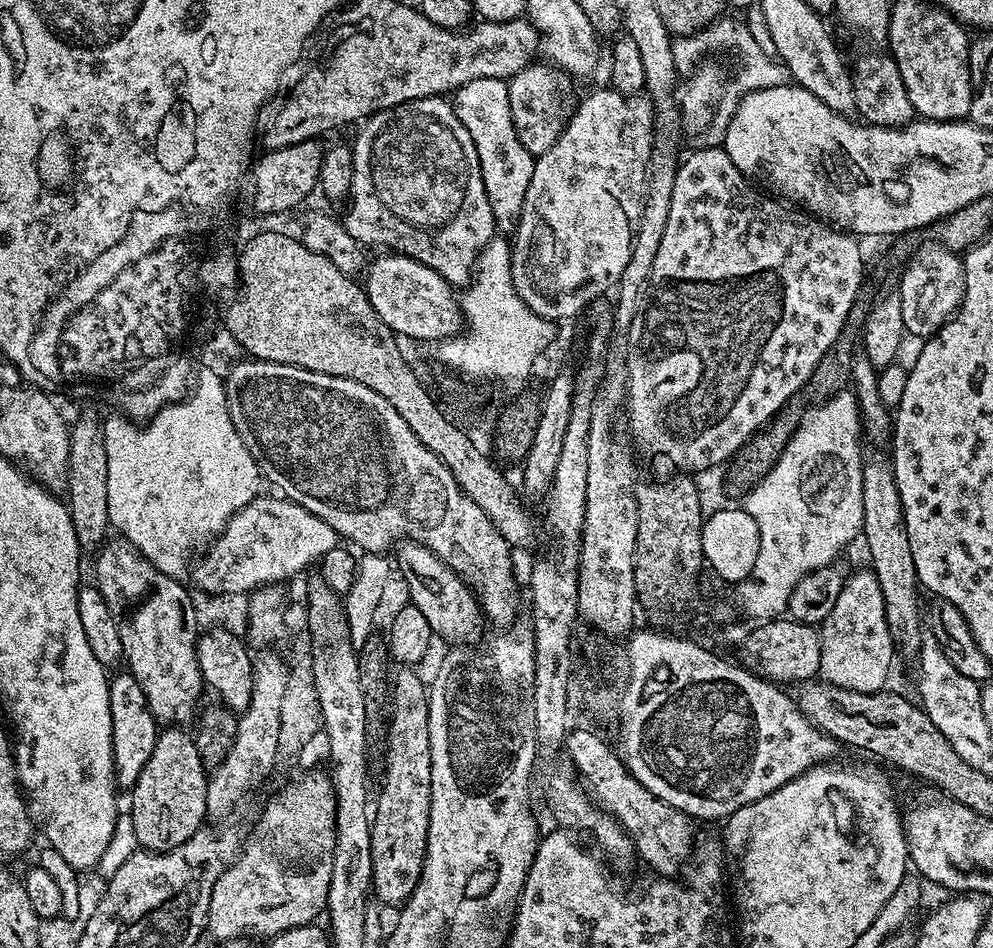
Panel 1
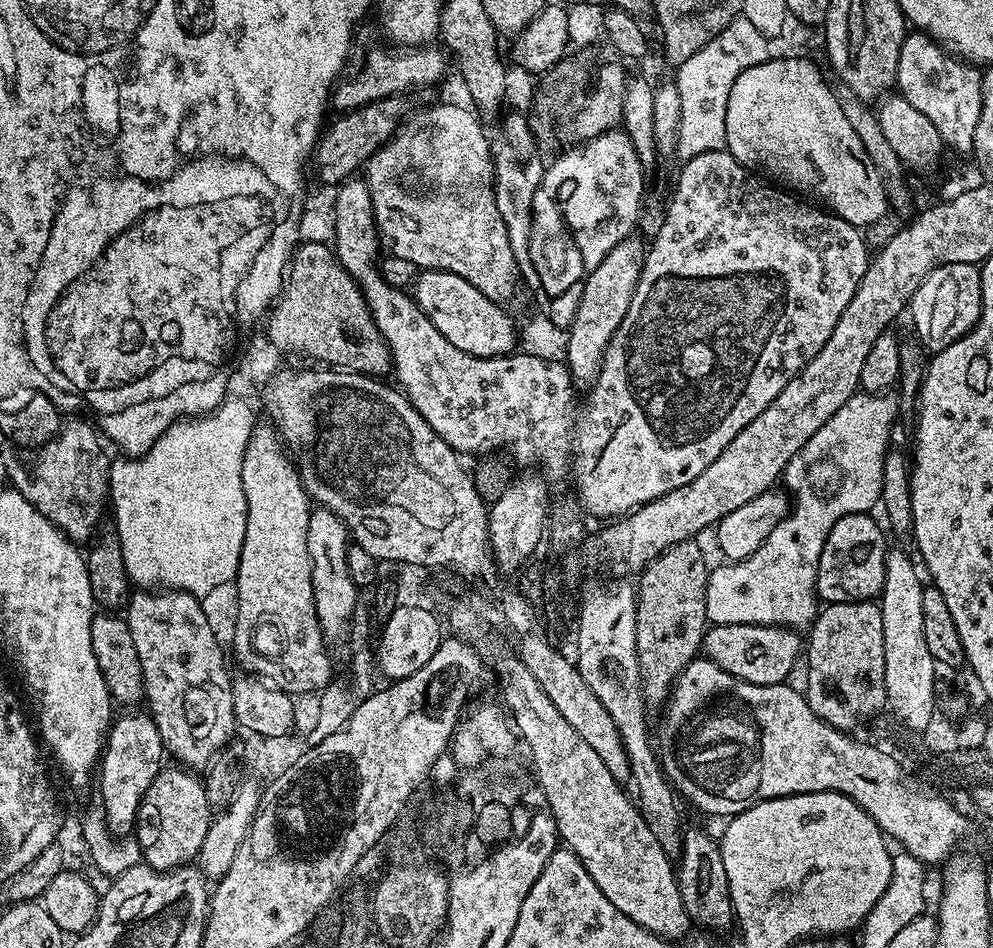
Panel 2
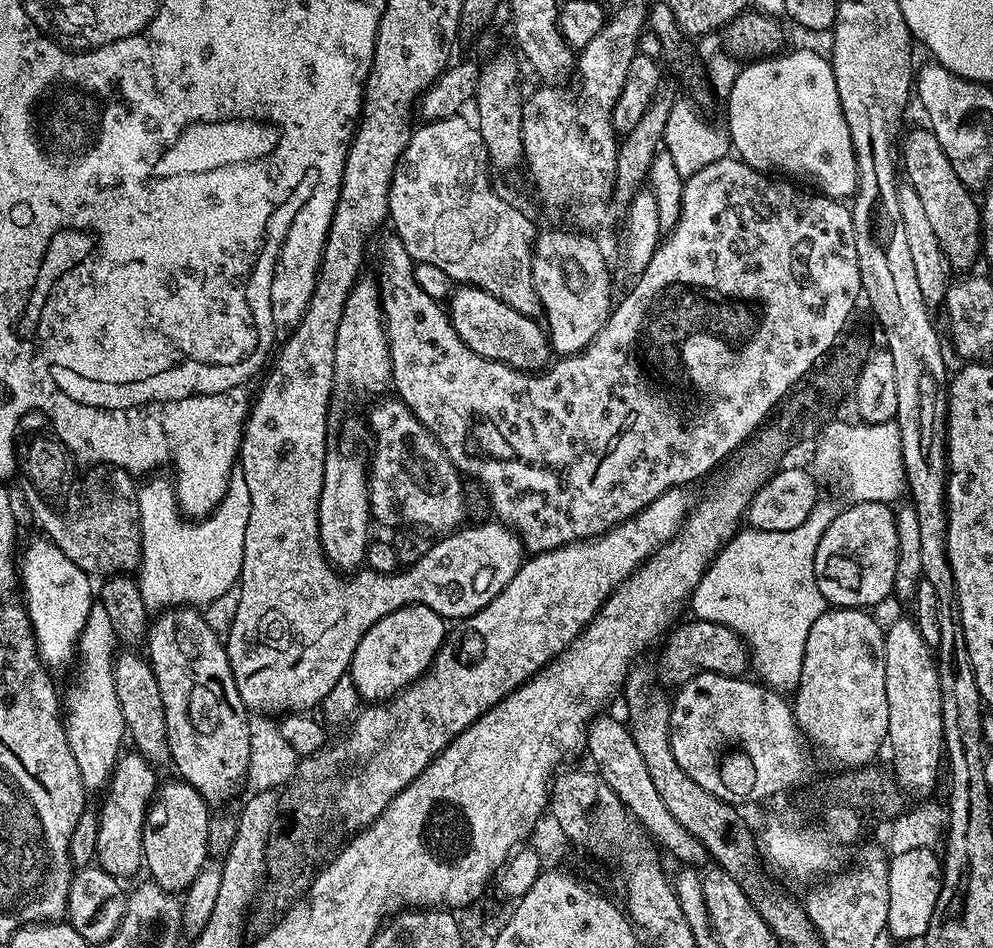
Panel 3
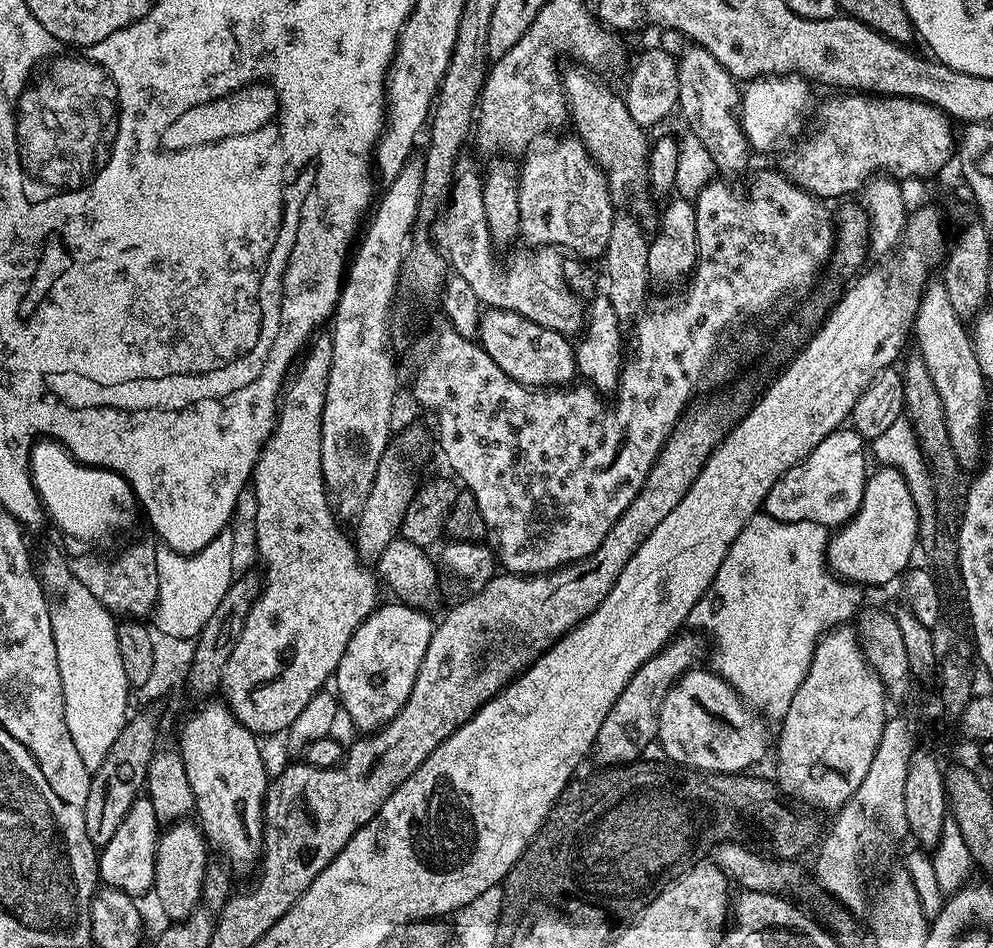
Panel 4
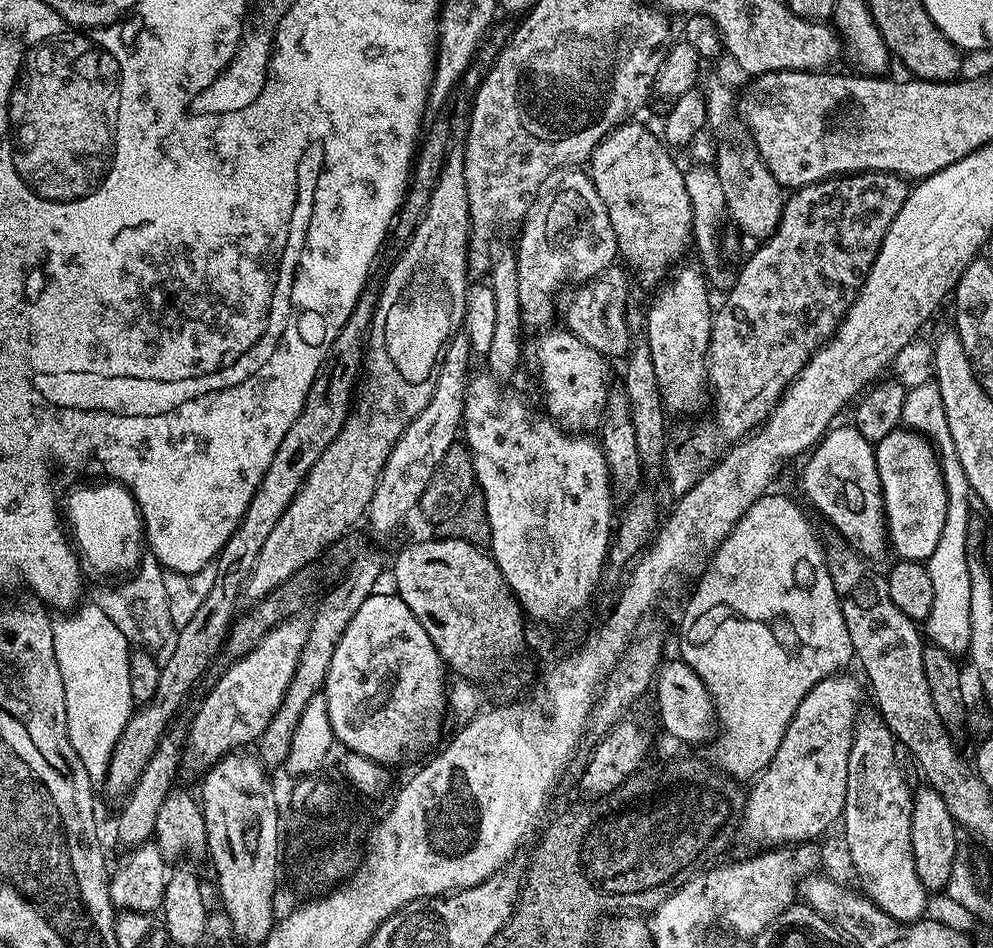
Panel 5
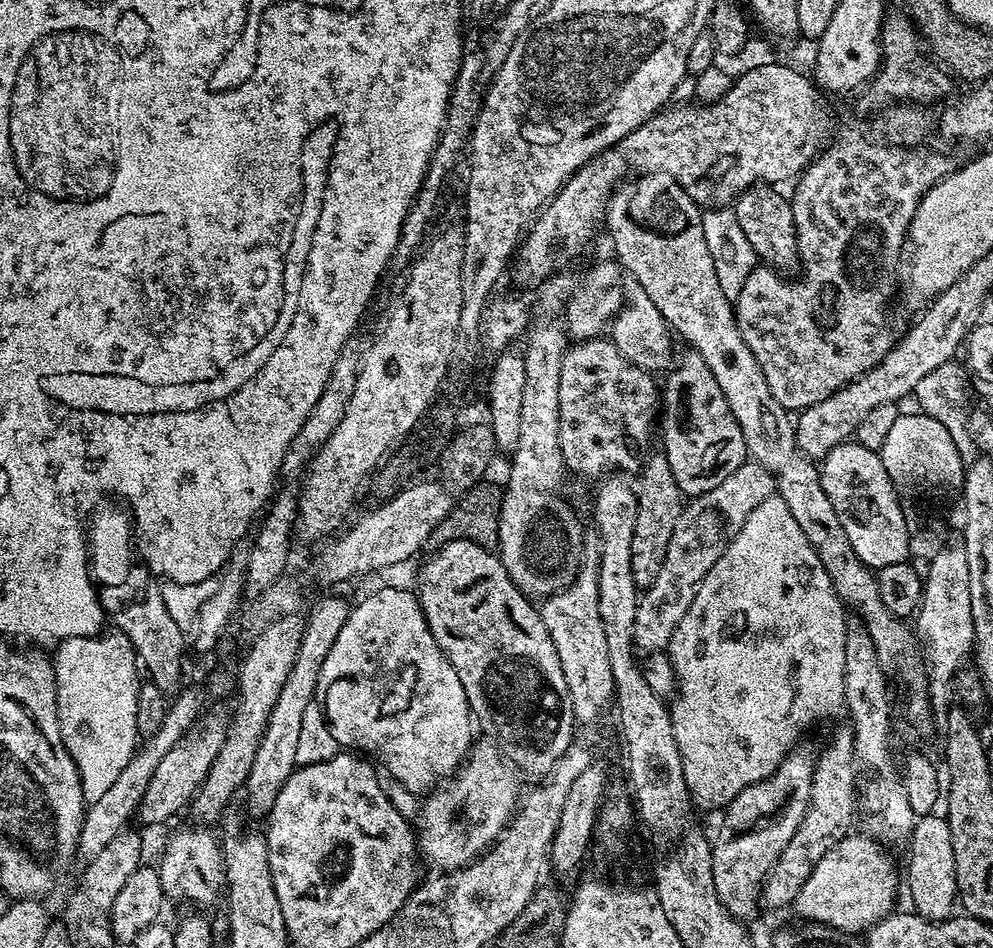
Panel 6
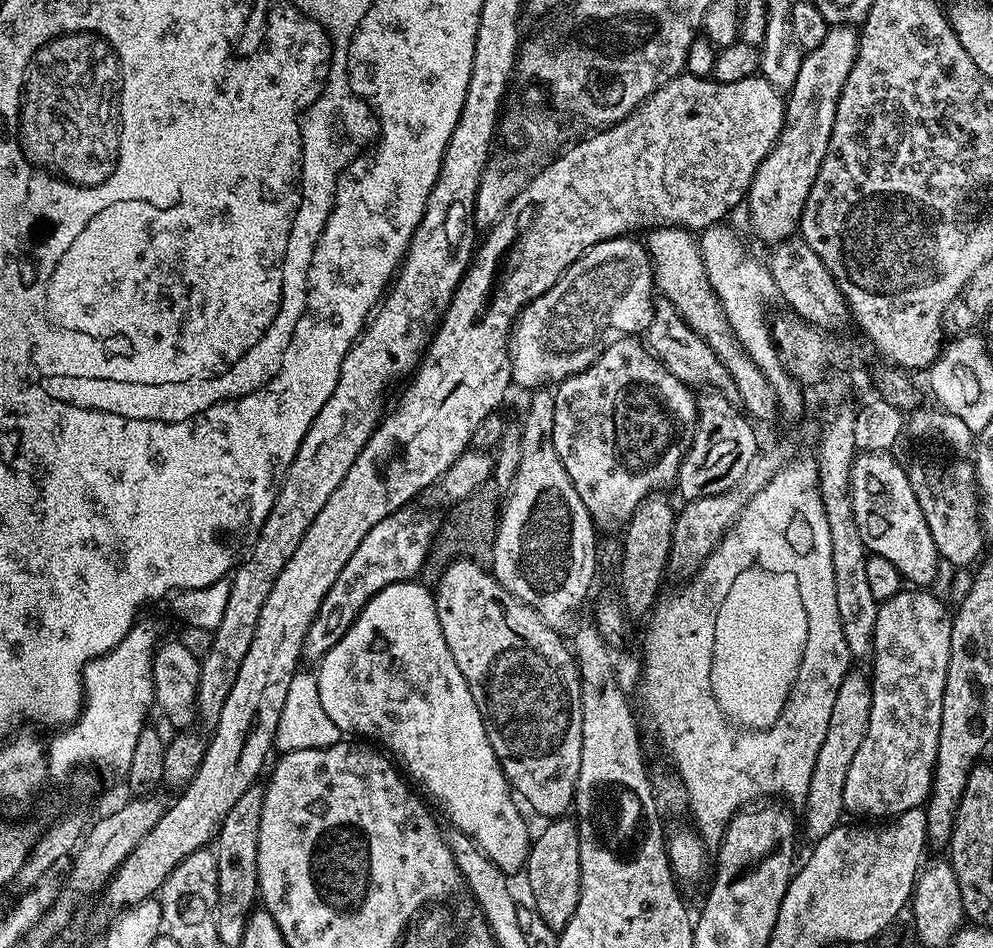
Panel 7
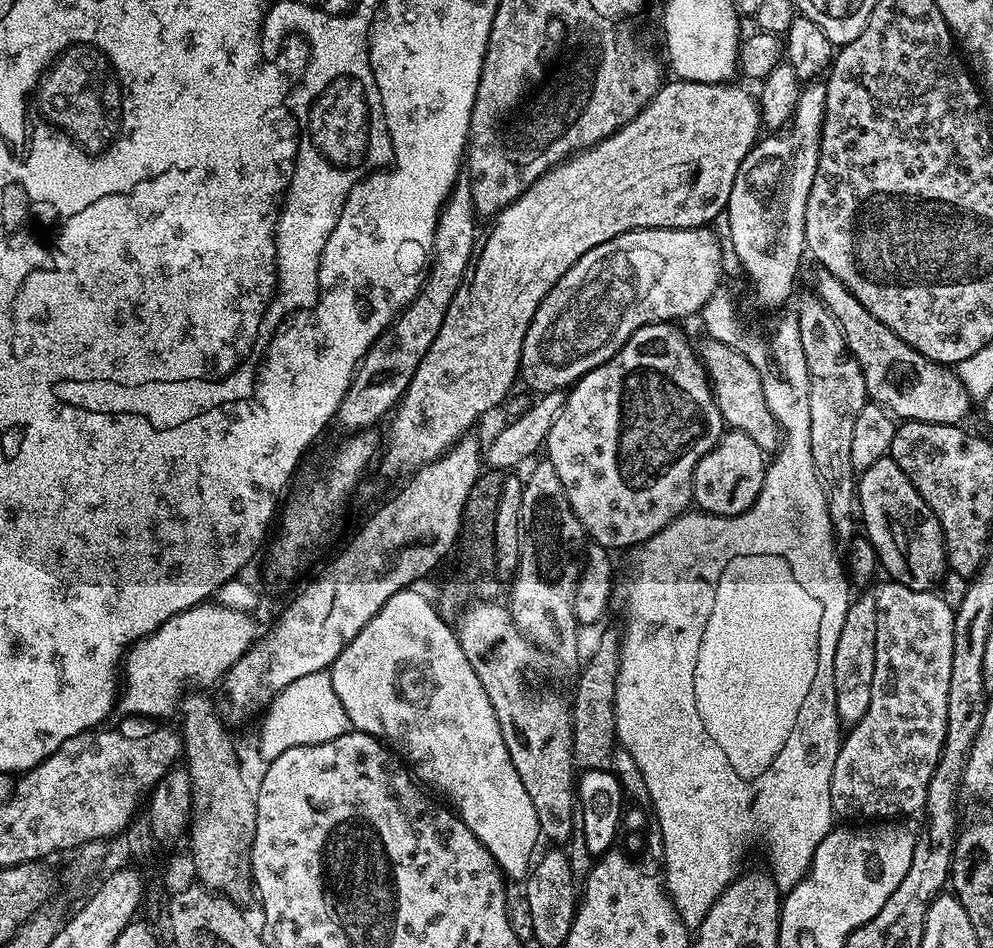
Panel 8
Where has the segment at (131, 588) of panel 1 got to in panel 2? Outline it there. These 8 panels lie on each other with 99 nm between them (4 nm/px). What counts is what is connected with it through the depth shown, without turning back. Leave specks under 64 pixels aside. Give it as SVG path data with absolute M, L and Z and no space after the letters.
M136 590L128 597L126 619L138 650L138 662L142 662L146 708L158 726L158 734L162 734L165 749L189 769L207 769L216 754L237 735L238 725L231 701L232 676L224 665L225 649L210 630L201 601L188 592Z

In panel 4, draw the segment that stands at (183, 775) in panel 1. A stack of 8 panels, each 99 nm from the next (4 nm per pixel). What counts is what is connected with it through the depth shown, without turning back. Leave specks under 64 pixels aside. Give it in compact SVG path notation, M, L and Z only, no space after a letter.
M190 820L176 821L157 837L155 882L152 892L169 921L182 921L199 907L202 899L204 870L210 857L209 850L199 825Z

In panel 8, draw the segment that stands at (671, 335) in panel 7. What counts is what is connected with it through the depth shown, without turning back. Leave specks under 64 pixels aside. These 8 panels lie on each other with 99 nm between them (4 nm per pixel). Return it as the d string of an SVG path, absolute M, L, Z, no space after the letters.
M704 338L698 344L698 355L708 382L712 385L712 399L716 401L725 425L746 434L765 454L775 453L781 443L782 433L774 414L770 414L770 406L766 406L766 394L762 394L762 378L758 378L758 370L754 370L739 348L731 348L711 338Z

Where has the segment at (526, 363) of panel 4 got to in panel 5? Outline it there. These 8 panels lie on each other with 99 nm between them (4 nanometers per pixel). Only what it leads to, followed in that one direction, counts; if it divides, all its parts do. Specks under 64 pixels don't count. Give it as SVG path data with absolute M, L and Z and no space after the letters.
M541 331L536 340L536 372L540 375L547 415L565 430L592 430L588 428L601 423L608 402L609 361L572 332L552 331Z

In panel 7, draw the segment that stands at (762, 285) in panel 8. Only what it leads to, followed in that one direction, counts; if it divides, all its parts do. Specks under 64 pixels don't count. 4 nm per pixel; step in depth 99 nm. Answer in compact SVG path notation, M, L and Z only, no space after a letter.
M832 26L829 27L826 38L822 38L822 42L817 48L807 49L803 53L798 78L794 80L792 88L786 92L784 125L778 134L776 145L768 151L748 187L746 197L748 220L752 223L752 232L758 239L779 242L789 239L797 231L804 203L814 186L814 178L826 158L830 134L834 130L834 114L838 106L838 98L842 94L842 86L854 66L856 47L859 41L860 38L855 27Z

